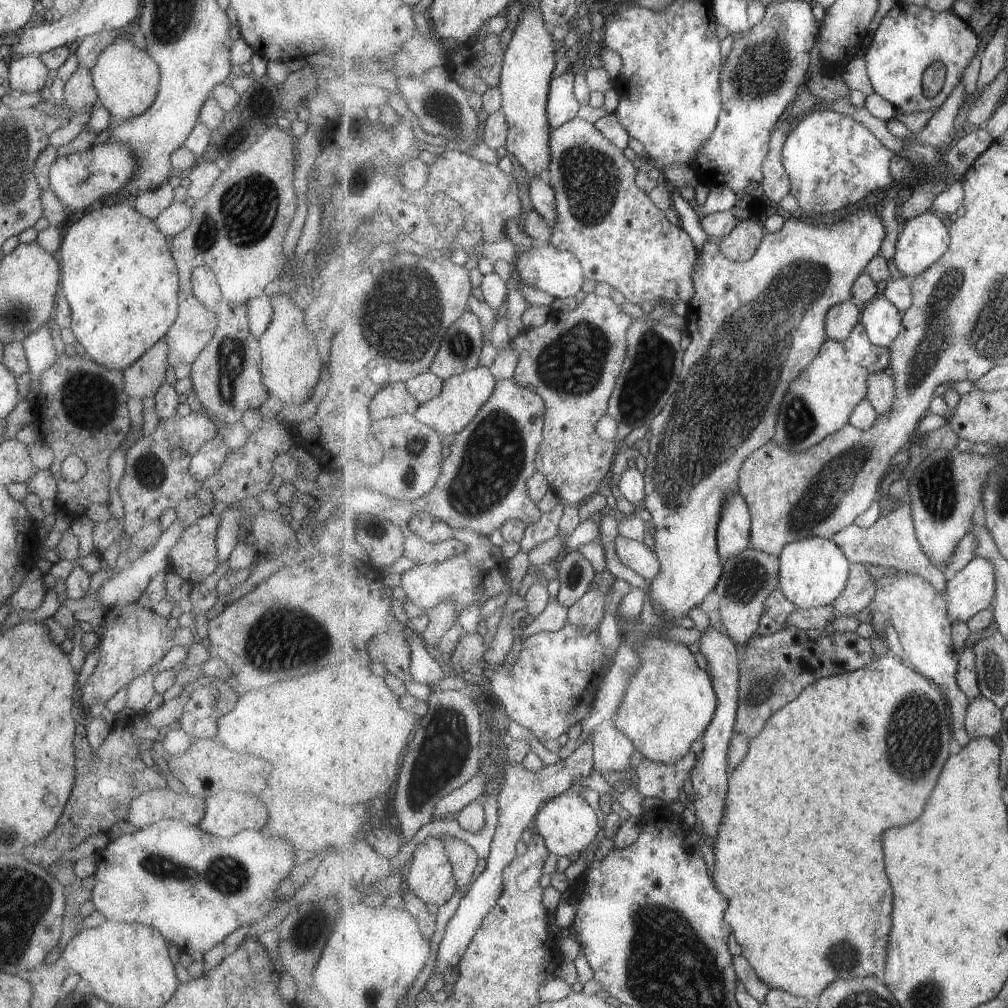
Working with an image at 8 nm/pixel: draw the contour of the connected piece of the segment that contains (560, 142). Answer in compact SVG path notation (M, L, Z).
M576 117L552 132L553 158L548 178L556 189L559 217L550 244L563 251L574 252L585 266L586 278L610 284L619 297L625 297L638 305L652 300L690 302L697 295L696 270L699 250L694 237L683 227L668 220L666 211L654 201L637 178L640 168L614 144L596 124Z

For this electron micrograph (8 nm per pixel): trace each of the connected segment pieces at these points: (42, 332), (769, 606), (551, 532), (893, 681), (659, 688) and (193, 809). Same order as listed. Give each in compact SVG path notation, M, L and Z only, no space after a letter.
M44 325L36 332L30 333L21 343L29 362L30 374L33 376L32 384L37 387L41 374L57 359L51 329Z
M777 588L767 600L758 635L773 635L790 628L789 618L796 609L798 607L786 596L782 588Z
M560 502L560 506L554 508L554 512L543 514L542 520L527 528L524 540L521 542L522 550L527 554L549 540L556 539L561 529L566 503Z
M890 652L857 671L824 677L811 684L798 700L771 716L766 728L752 740L746 760L731 773L726 814L714 846L716 866L713 877L717 887L731 900L727 920L735 930L737 942L743 949L742 954L772 988L816 1000L838 978L866 978L886 970L888 942L894 928L894 886L886 872L884 830L908 826L926 812L926 804L938 786L946 762L955 755L954 748L950 748L950 744L954 744L954 733L954 712L951 711L946 692L935 680L924 676L911 663Z
M664 632L647 639L644 646L639 645L641 666L628 681L626 694L620 703L616 718L619 729L627 734L645 758L666 764L678 764L692 751L692 744L703 737L713 723L720 704L713 676L698 664L698 658L688 645L670 641Z
M168 789L145 792L129 804L126 821L143 829L162 819L178 819L197 825L204 816L206 799L188 792L175 793Z

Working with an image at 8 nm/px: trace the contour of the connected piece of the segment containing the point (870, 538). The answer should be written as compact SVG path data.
M915 439L908 444L907 450L910 460L903 473L889 485L889 493L887 495L893 499L900 500L901 506L887 516L879 518L867 529L860 528L860 526L854 523L835 534L832 540L836 541L845 550L846 556L849 556L853 563L881 564L885 567L894 567L900 571L908 571L909 573L923 576L928 582L936 586L943 595L948 596L950 578L947 572L942 570L931 559L931 556L924 551L923 544L920 542L917 533L913 513L910 484L914 474L916 474L916 470L918 470L918 466L924 461L923 451L917 446Z

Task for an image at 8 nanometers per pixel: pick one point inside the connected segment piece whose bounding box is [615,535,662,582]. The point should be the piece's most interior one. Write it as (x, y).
(640, 557)

